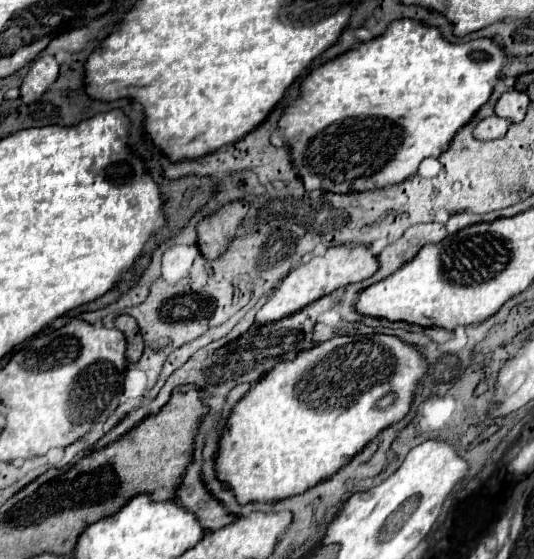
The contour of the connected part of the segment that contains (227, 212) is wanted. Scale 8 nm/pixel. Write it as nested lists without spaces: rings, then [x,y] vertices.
[[[245,200],[229,202],[215,216],[209,216],[199,222],[197,246],[207,260],[215,260],[217,256],[223,256],[223,252],[233,242],[233,236],[241,226],[241,220],[247,216],[247,212],[249,212],[249,204]]]

